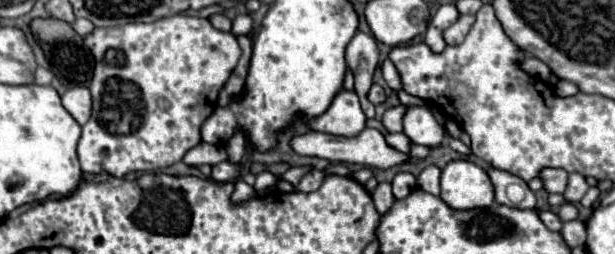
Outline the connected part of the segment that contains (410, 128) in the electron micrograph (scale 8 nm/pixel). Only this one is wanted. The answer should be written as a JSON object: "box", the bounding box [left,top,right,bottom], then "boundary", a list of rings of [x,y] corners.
{"box":[404,106,444,148],"boundary":[[[410,106],[404,116],[404,134],[412,144],[422,144],[428,148],[438,148],[444,138],[444,126],[434,118],[426,106]]]}

